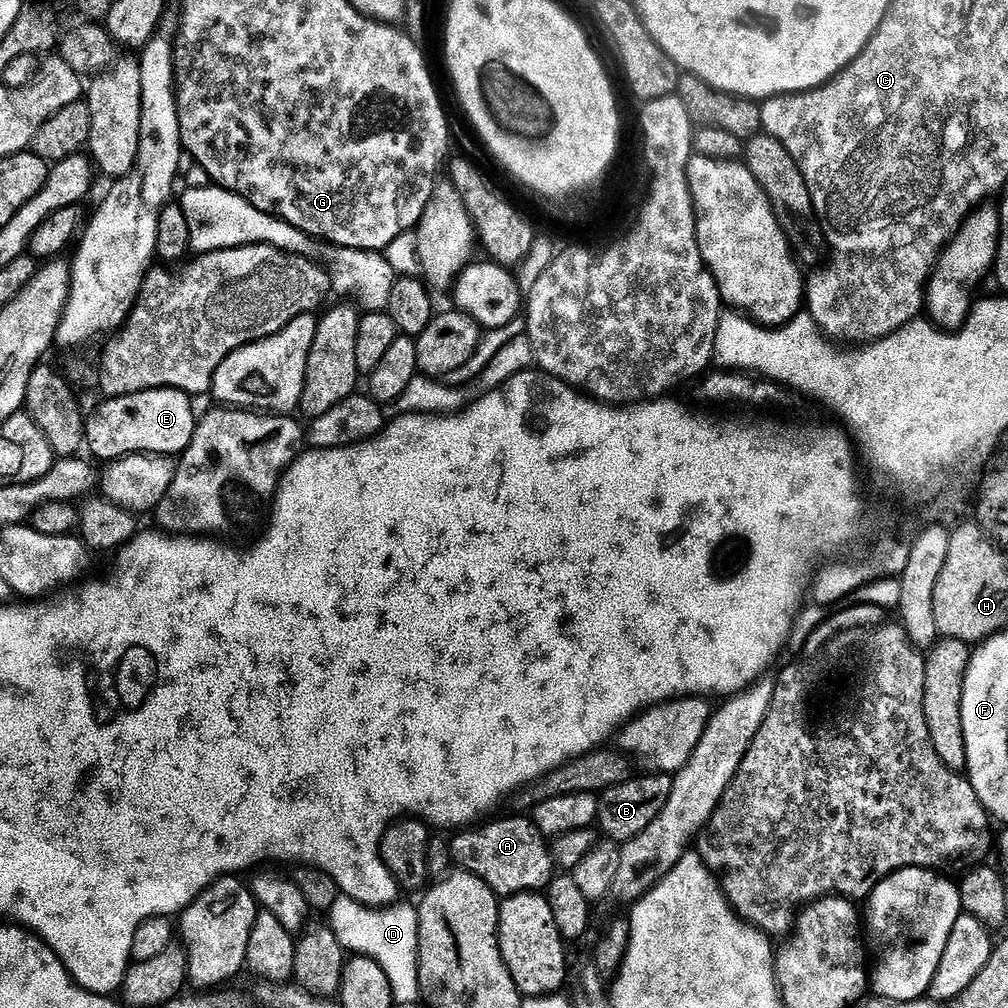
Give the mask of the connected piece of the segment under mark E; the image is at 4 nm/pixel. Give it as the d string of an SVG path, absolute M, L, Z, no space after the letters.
M151 388L129 396L113 396L103 402L86 420L86 448L100 462L137 454L175 457L184 453L194 438L198 412L192 409L193 397L177 388Z

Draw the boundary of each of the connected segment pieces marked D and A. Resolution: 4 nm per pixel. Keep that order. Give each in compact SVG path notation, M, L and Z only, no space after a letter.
M360 903L360 948L354 954L369 957L382 966L390 979L397 1005L416 1004L420 1000L417 968L419 911L413 905L384 908Z
M511 814L505 820L496 820L485 828L473 827L471 830L460 830L451 837L452 858L457 869L473 872L486 886L496 892L497 897L513 896L519 892L540 892L547 889L554 875L554 852L550 847L549 837L542 835L538 826L524 814Z

